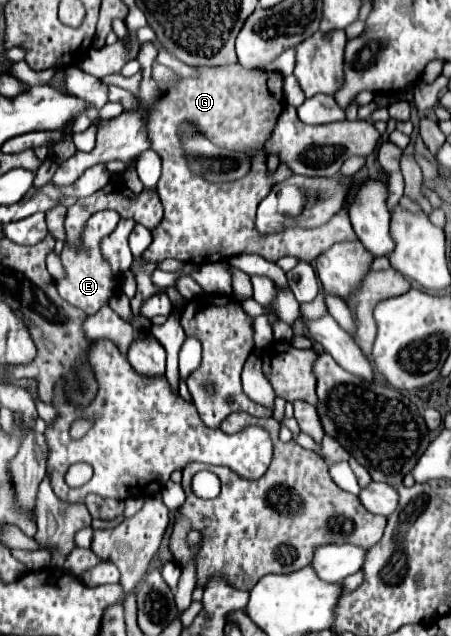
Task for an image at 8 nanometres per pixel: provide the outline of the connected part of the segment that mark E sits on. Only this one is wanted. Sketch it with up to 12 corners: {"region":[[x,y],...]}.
{"region":[[115,211],[95,213],[79,251],[65,245],[59,295],[95,315],[121,291],[121,275],[101,255]]}

